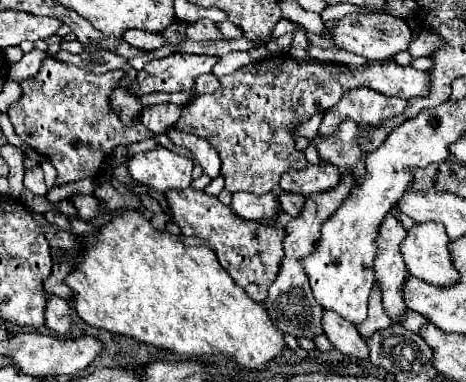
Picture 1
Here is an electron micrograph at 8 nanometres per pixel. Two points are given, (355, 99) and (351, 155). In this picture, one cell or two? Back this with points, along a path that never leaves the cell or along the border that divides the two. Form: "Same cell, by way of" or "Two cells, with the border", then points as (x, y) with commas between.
Two cells, with the border (318, 135), (320, 137), (333, 135), (337, 131), (339, 124), (341, 124), (341, 122), (344, 119), (354, 120), (358, 125)

